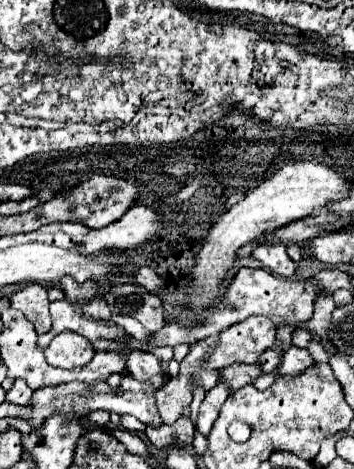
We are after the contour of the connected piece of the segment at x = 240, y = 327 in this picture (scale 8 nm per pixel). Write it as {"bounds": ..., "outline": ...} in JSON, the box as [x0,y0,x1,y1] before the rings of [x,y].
{"bounds":[207,316,275,368],"outline":[[[249,316],[221,332],[217,350],[209,356],[207,368],[225,368],[235,362],[257,364],[259,356],[273,344],[275,324],[263,316]]]}

